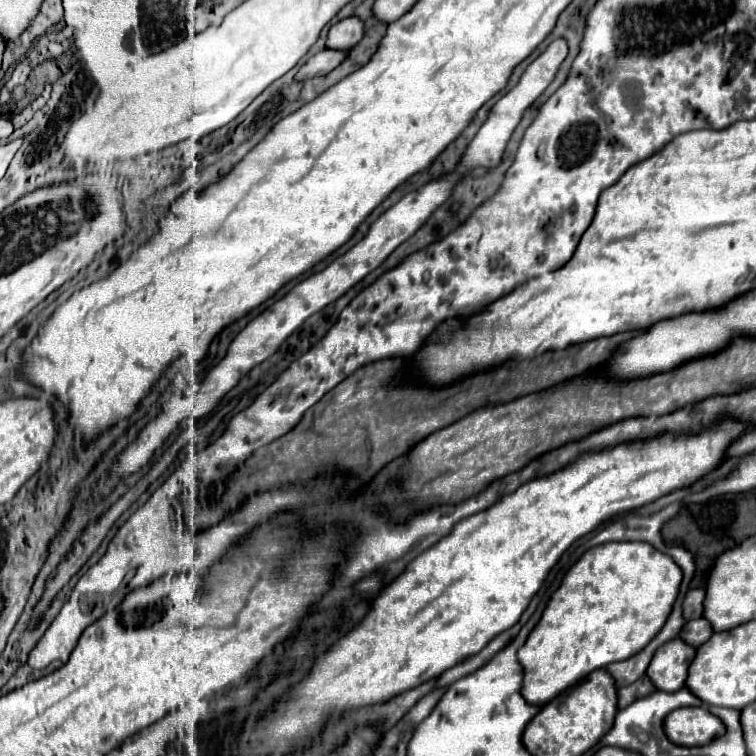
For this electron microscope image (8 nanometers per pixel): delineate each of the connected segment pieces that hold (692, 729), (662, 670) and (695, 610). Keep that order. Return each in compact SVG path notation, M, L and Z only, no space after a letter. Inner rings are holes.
M691 706L673 710L665 718L665 734L679 746L705 746L713 738L725 734L725 724L709 710Z
M681 638L669 640L655 652L647 676L653 680L657 690L677 692L685 688L685 678L689 676L689 666L695 654L697 650L687 642L681 642Z
M689 590L683 602L683 616L685 620L701 618L703 616L703 600L705 600L705 590Z

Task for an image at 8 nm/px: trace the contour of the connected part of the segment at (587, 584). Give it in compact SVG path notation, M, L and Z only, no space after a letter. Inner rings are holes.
M609 542L587 550L553 592L539 624L517 654L523 666L523 698L529 704L543 706L593 670L631 658L637 650L643 650L657 636L657 630L665 626L665 618L669 618L669 610L673 610L679 596L681 582L683 572L675 560L647 542Z

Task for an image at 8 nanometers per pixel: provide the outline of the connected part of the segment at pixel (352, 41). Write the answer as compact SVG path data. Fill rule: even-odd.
M349 16L331 26L327 36L327 48L333 50L349 50L353 48L365 34L365 22L357 16Z

